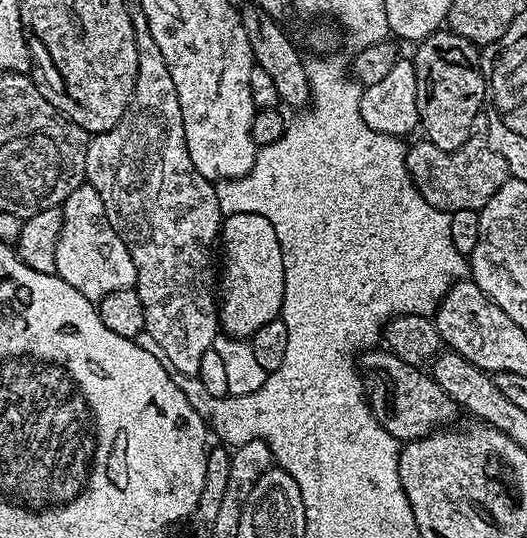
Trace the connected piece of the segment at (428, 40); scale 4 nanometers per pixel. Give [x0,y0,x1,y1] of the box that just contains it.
[411,28,487,150]

